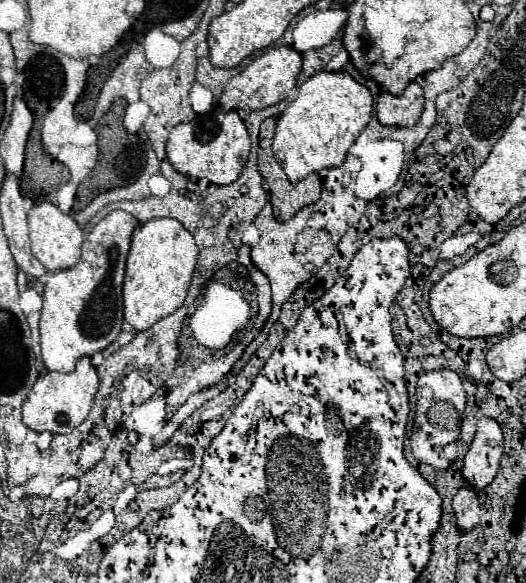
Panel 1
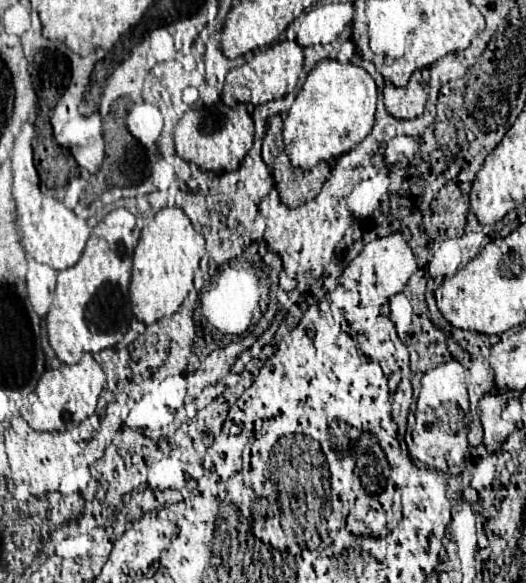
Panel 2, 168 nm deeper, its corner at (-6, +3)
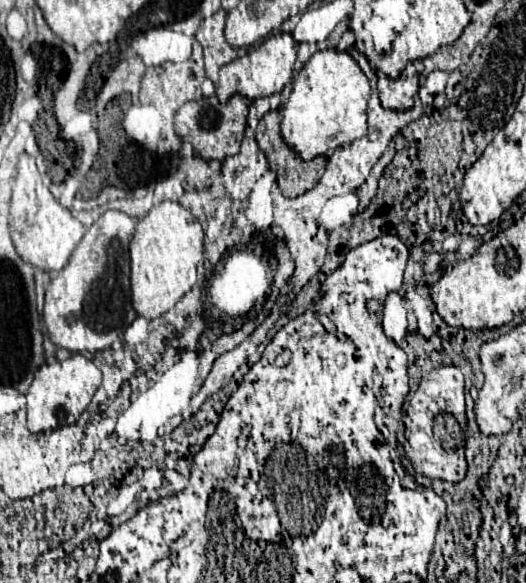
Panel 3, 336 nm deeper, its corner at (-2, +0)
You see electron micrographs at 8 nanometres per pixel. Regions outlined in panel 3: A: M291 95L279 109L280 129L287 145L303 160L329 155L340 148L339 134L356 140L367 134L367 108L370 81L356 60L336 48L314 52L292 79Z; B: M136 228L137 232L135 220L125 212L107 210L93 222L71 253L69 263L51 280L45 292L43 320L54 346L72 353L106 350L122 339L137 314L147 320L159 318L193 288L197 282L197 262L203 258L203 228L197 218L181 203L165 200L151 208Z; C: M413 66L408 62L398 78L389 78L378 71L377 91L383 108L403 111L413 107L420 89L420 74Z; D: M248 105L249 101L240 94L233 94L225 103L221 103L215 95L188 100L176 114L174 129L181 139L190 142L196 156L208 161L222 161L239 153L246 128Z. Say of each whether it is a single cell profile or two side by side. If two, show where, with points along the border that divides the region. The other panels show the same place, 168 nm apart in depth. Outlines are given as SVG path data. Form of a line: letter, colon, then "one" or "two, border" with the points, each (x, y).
A: one
B: two, border (135, 232), (128, 243), (128, 282), (132, 307), (137, 313)
C: one
D: one

